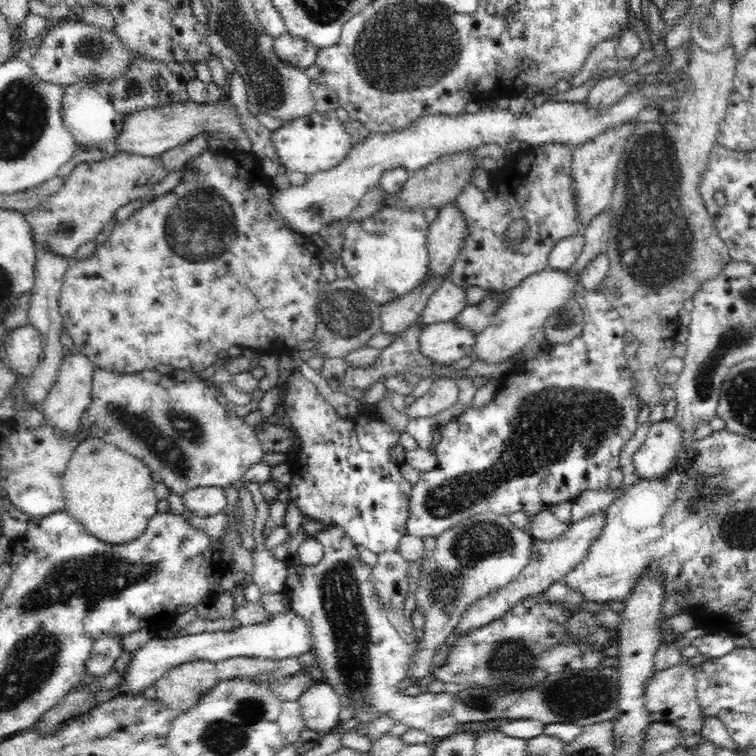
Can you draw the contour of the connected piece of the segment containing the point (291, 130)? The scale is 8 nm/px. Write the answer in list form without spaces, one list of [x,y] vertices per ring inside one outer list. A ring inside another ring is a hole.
[[[314,111],[308,116],[289,120],[272,133],[272,140],[278,155],[276,164],[279,162],[285,166],[280,171],[303,172],[307,176],[320,171],[326,172],[340,164],[353,145],[350,134],[346,133],[336,111]]]

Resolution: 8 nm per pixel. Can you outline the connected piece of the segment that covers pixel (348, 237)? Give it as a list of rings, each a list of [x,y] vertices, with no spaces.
[[[383,203],[380,204],[380,210],[373,216],[358,222],[348,223],[343,234],[345,236],[343,249],[338,259],[346,268],[349,277],[337,278],[328,283],[328,288],[332,290],[359,289],[367,298],[370,298],[379,306],[388,305],[400,296],[404,296],[426,278],[426,272],[428,272],[428,241],[426,240],[428,240],[430,225],[422,209],[404,210]]]

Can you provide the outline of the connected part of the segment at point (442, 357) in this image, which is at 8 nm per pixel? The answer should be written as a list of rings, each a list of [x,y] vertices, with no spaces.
[[[454,321],[435,323],[424,328],[419,337],[421,354],[430,361],[452,365],[471,354],[477,335]]]

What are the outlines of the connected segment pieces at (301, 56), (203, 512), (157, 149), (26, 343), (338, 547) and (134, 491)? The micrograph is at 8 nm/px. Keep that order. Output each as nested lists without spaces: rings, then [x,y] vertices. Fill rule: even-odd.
[[[288,33],[275,38],[274,49],[282,61],[301,69],[312,66],[316,62],[319,51],[318,47],[314,47],[310,41]]]
[[[222,487],[190,488],[181,498],[186,510],[200,517],[218,514],[227,503],[226,491]]]
[[[230,98],[208,104],[197,104],[188,100],[186,104],[166,104],[166,106],[137,110],[123,120],[122,130],[116,140],[116,152],[154,157],[178,144],[188,142],[200,132],[219,132],[227,138],[236,140],[236,150],[242,153],[252,152],[250,139],[240,123],[240,114]]]
[[[30,324],[10,330],[4,339],[11,370],[25,381],[37,370],[43,352],[43,337]]]
[[[329,525],[325,526],[322,531],[318,532],[316,535],[312,536],[314,539],[318,540],[320,544],[323,546],[323,557],[321,560],[314,565],[307,566],[302,564],[298,555],[295,557],[289,558],[286,560],[286,564],[288,564],[287,572],[288,576],[286,576],[285,589],[283,592],[289,598],[291,602],[290,607],[296,611],[296,614],[304,617],[306,621],[308,621],[308,625],[310,625],[310,652],[315,655],[317,659],[317,666],[321,668],[323,671],[323,676],[325,676],[325,681],[334,690],[340,695],[340,704],[341,706],[346,705],[347,702],[353,708],[352,716],[357,716],[357,720],[359,720],[359,724],[361,722],[369,722],[369,725],[372,724],[377,718],[380,718],[382,715],[390,715],[392,717],[392,721],[394,724],[402,723],[410,729],[418,729],[423,730],[431,736],[432,740],[435,742],[437,740],[446,738],[456,732],[458,721],[452,718],[452,704],[454,704],[454,695],[445,692],[441,693],[432,693],[432,692],[422,692],[416,696],[411,695],[403,695],[403,694],[394,694],[394,668],[398,668],[398,662],[400,662],[400,658],[406,658],[406,656],[413,657],[416,654],[416,649],[418,648],[418,643],[414,642],[414,644],[410,644],[406,642],[400,633],[396,630],[396,627],[388,620],[388,615],[386,615],[386,609],[384,609],[384,605],[380,603],[380,597],[376,595],[373,579],[370,572],[370,565],[364,563],[360,559],[360,554],[356,549],[356,545],[353,543],[353,540],[345,533],[342,527],[338,525]]]
[[[84,436],[62,475],[65,511],[102,542],[124,544],[136,540],[158,512],[152,474],[152,468],[138,457],[104,440]]]

